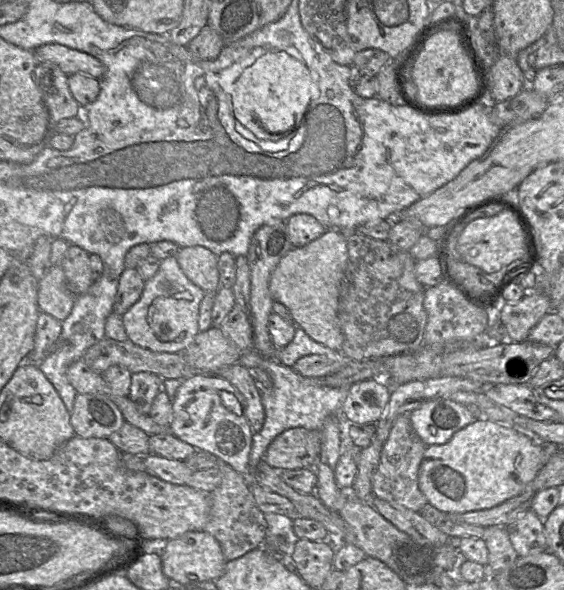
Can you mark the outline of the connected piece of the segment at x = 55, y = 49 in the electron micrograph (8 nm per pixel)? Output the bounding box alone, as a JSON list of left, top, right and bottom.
[33,44,105,79]

